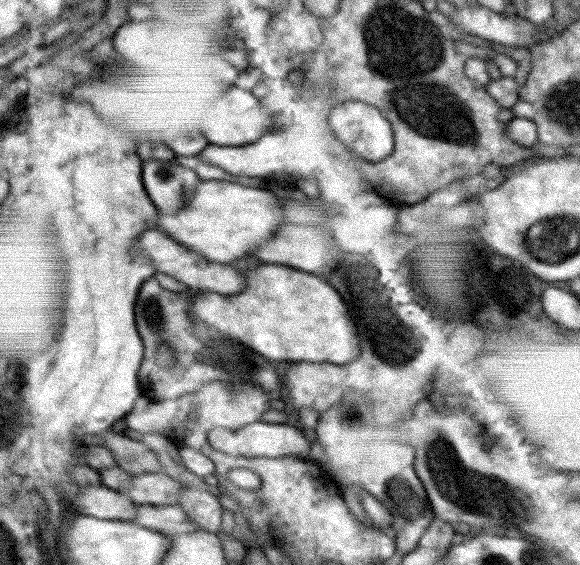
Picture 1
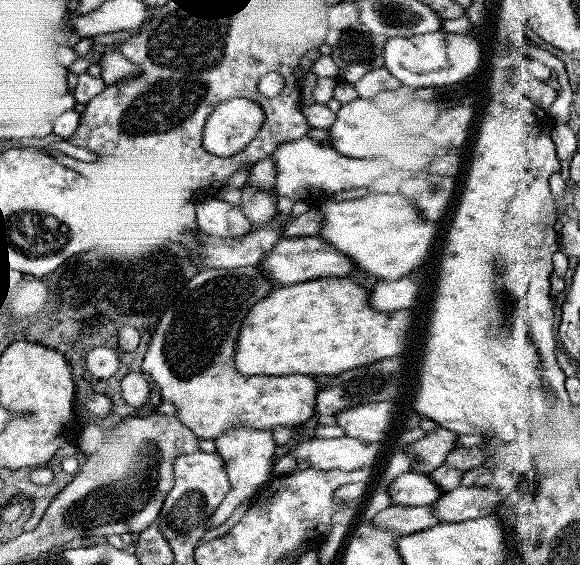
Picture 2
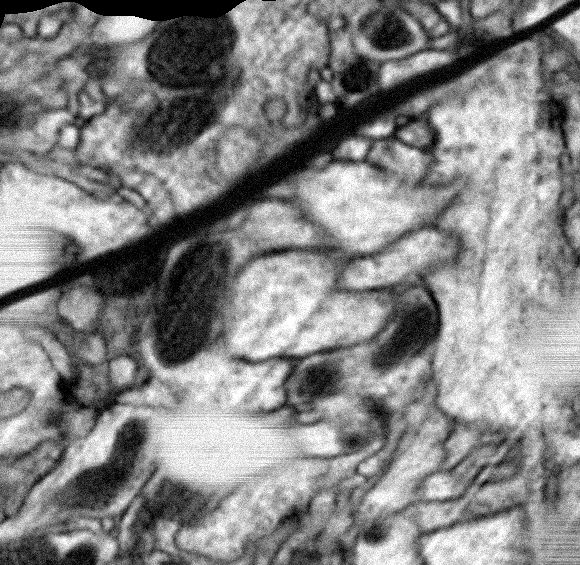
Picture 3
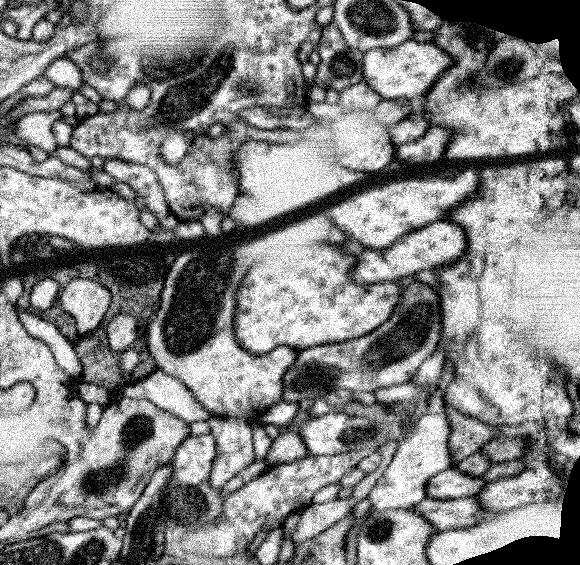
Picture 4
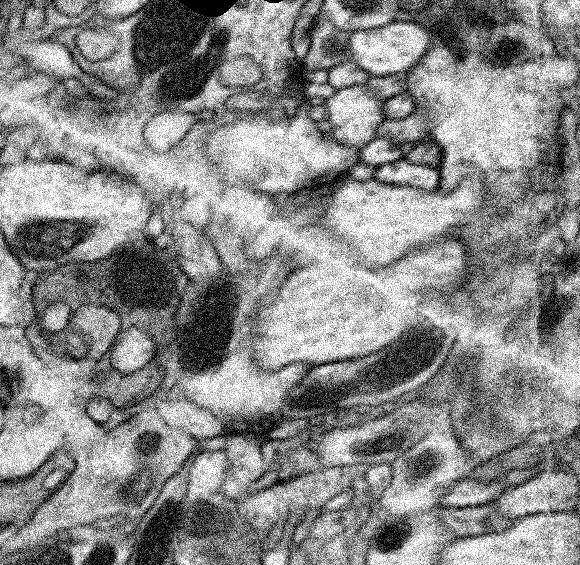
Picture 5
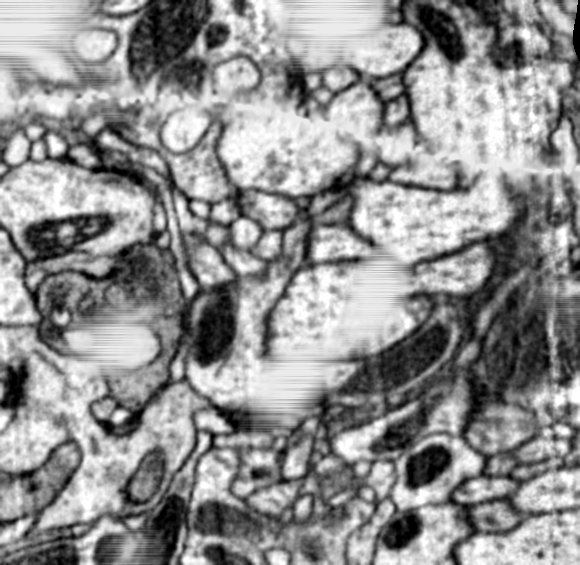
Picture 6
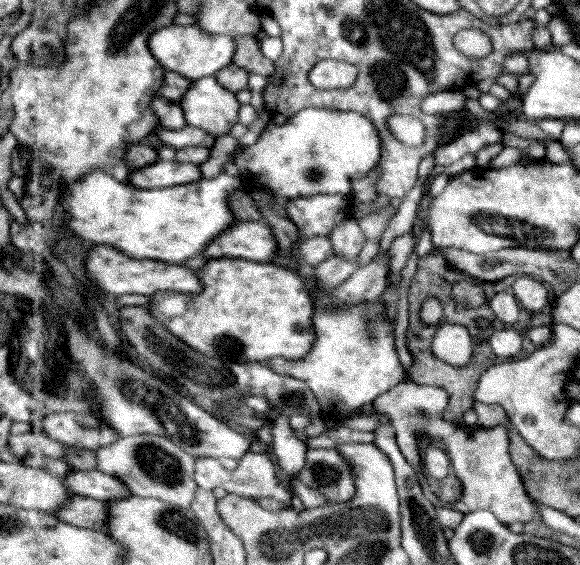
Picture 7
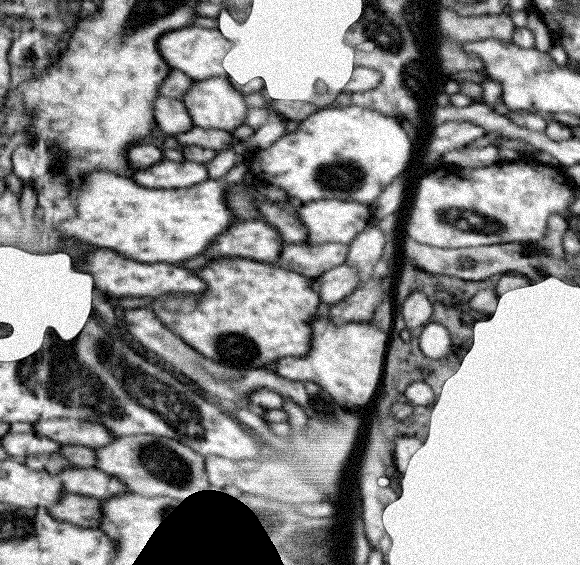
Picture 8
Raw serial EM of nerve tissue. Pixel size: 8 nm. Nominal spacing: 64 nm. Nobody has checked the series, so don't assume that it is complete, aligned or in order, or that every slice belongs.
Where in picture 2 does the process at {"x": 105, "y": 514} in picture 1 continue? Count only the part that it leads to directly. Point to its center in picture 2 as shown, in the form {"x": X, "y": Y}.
{"x": 461, "y": 505}

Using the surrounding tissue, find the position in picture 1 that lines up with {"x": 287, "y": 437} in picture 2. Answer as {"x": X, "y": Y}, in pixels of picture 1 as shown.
{"x": 305, "y": 424}

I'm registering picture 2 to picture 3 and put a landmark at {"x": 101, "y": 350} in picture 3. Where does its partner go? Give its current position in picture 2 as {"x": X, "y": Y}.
{"x": 115, "y": 365}

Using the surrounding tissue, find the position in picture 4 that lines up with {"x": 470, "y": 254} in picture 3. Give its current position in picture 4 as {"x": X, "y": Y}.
{"x": 472, "y": 249}

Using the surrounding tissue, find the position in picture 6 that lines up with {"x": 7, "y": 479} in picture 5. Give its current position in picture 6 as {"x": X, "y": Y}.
{"x": 11, "y": 477}

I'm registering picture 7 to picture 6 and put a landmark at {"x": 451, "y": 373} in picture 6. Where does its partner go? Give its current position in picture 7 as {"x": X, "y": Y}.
{"x": 138, "y": 372}

